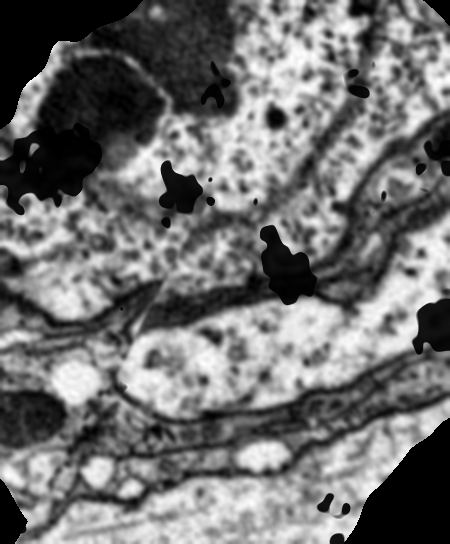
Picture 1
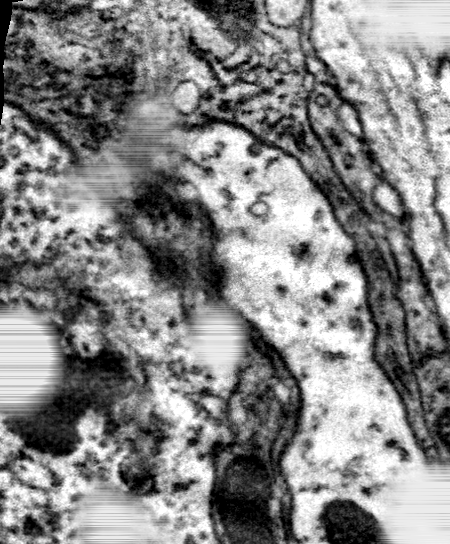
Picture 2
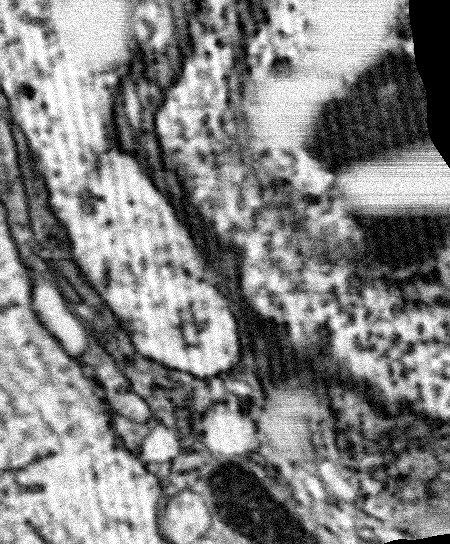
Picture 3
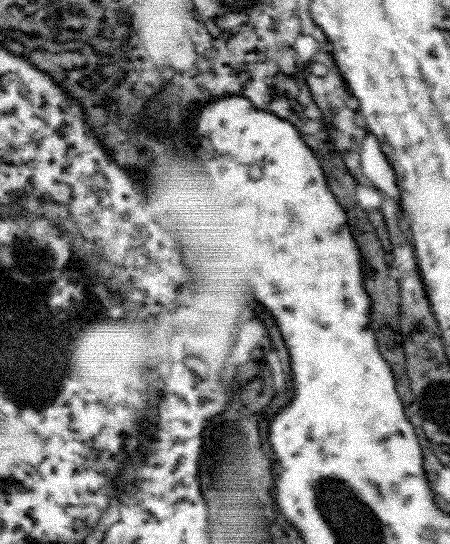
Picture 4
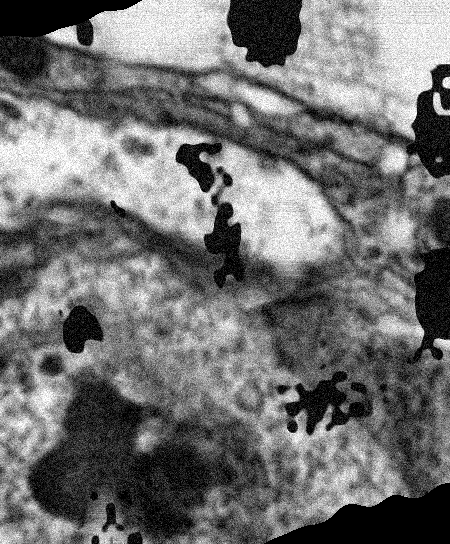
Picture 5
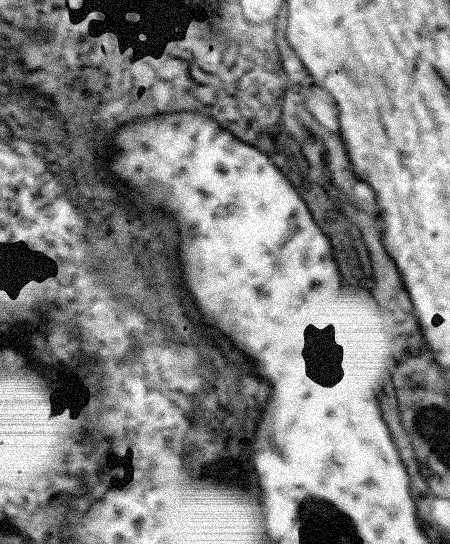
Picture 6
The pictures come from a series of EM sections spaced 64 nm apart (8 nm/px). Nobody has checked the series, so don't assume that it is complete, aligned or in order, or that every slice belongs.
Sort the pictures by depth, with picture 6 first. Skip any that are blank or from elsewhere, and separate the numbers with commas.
6, 2, 4, 5, 3, 1

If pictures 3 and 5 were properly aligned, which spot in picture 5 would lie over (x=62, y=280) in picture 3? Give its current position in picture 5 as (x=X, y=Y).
(x=206, y=103)

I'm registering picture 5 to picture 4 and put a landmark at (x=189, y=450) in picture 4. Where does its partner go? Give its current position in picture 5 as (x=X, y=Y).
(x=6, y=316)

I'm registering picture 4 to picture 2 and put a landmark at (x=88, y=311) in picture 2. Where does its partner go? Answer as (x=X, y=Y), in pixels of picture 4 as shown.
(x=77, y=268)

